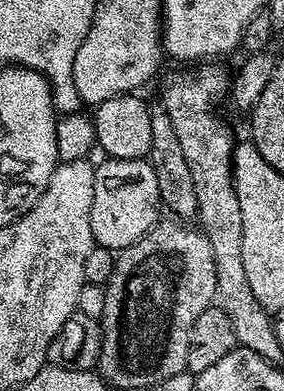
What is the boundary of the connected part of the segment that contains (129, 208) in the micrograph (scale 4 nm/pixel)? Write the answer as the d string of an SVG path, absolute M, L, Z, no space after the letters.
M114 157L102 160L102 165L98 164L93 170L95 175L95 195L91 203L91 211L94 215L109 213L105 221L113 225L109 237L114 241L112 244L117 247L133 245L142 235L148 233L159 220L157 208L162 208L163 202L159 191L159 179L155 179L153 164L147 159L115 159Z

